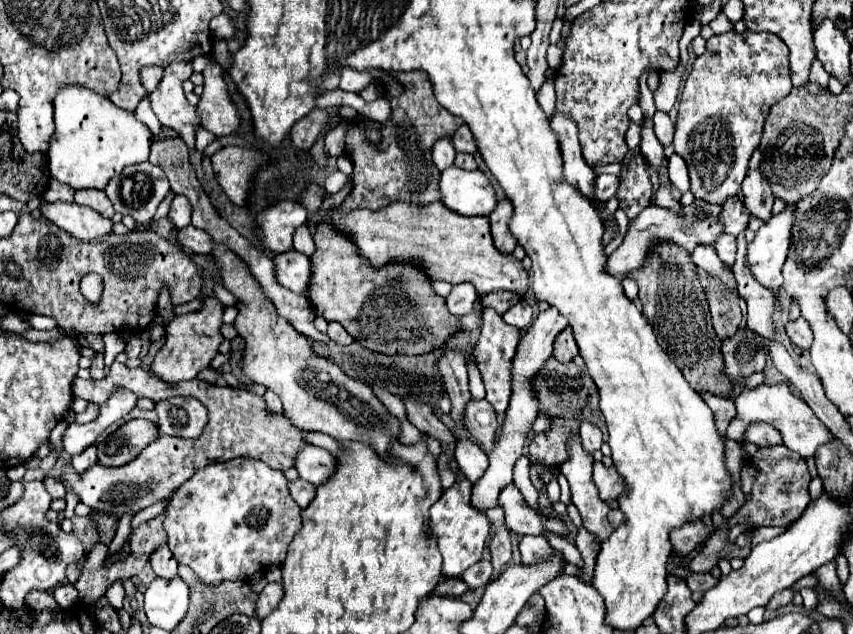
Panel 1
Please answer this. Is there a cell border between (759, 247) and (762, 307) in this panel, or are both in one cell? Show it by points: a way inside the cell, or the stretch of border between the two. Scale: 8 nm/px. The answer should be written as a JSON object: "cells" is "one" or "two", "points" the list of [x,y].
{"cells":"two","points":[[744,258],[748,272],[764,288],[776,292]]}

